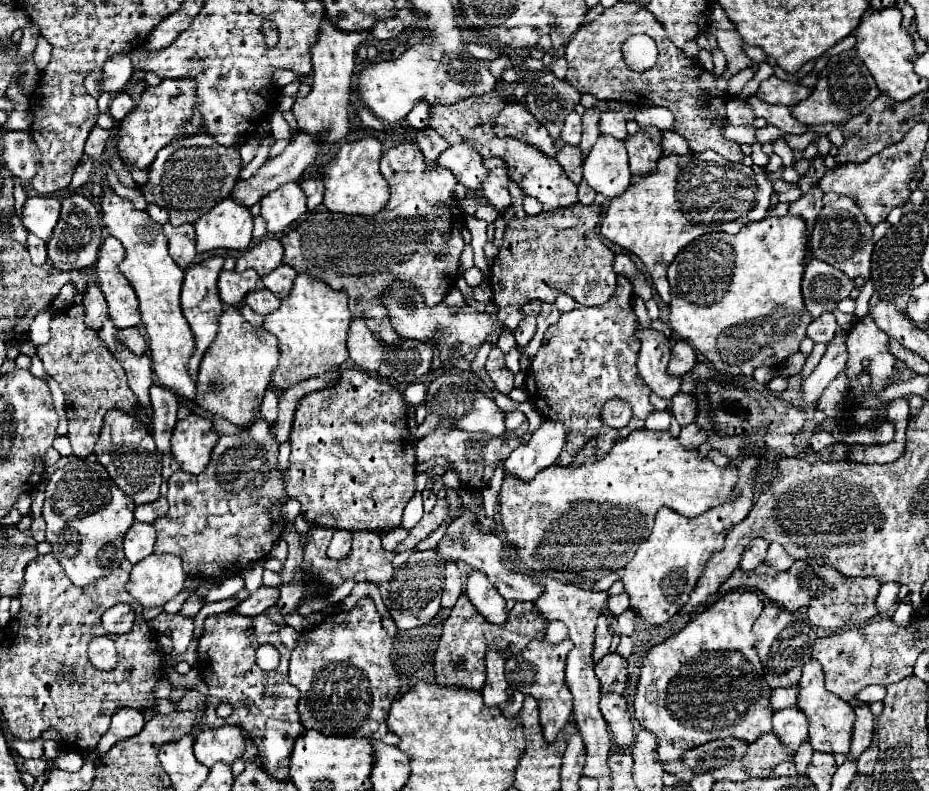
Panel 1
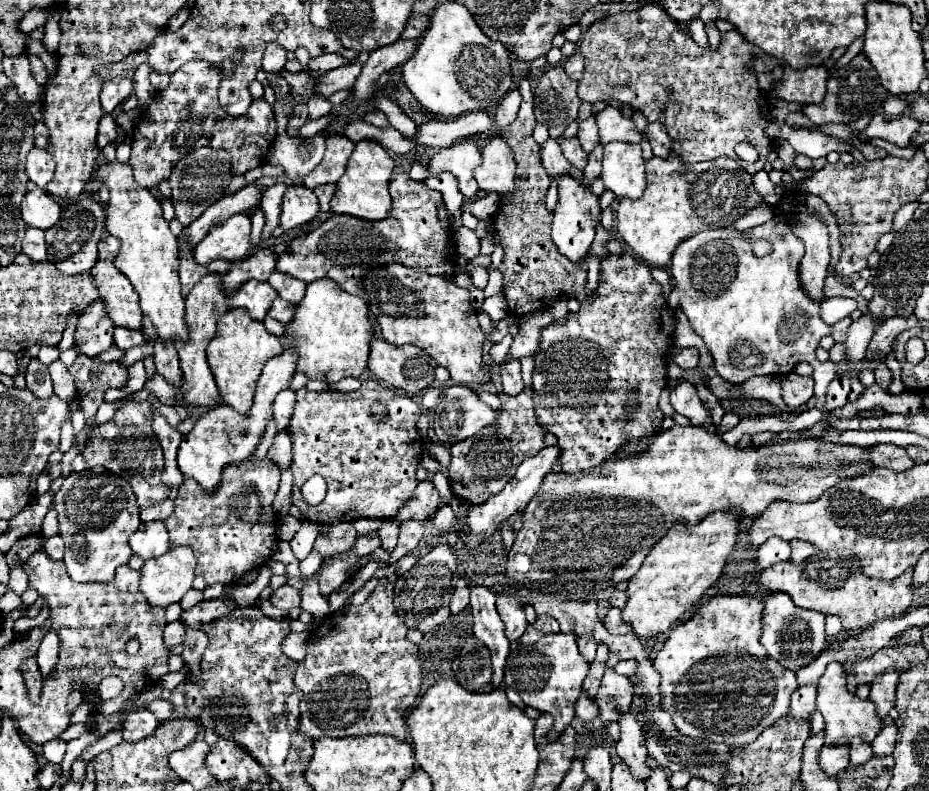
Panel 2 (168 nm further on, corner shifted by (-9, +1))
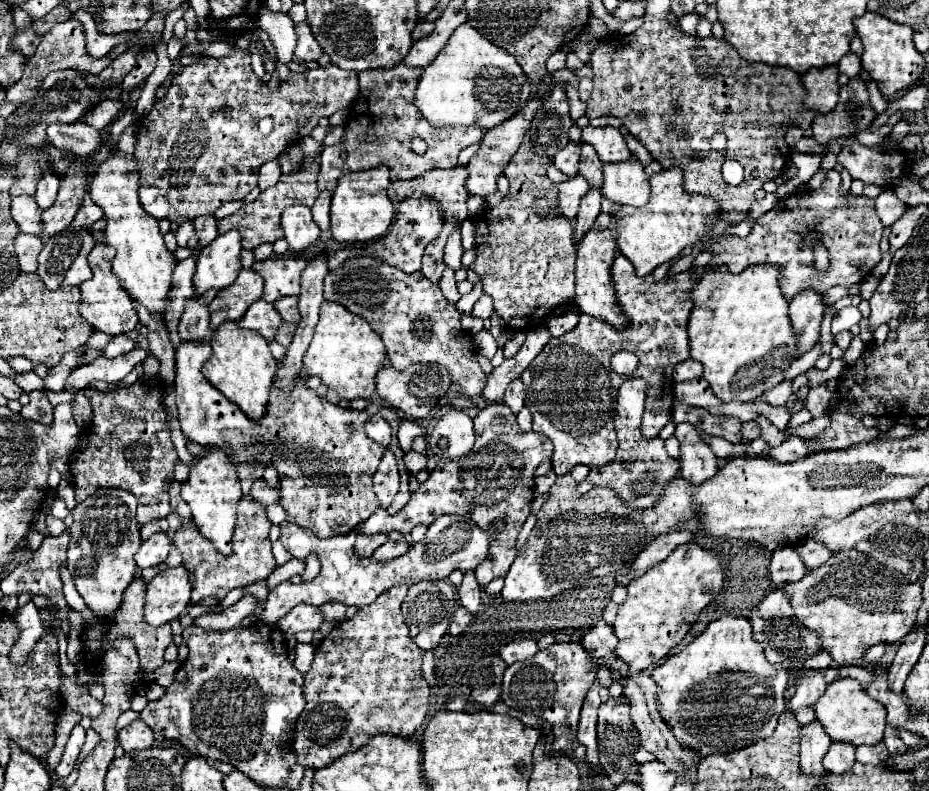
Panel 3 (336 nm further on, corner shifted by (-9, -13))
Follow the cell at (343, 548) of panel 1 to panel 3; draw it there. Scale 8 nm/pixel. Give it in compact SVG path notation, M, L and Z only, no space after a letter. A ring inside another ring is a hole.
M402 538L402 540L388 540L384 546L380 546L380 548L372 554L372 558L374 558L374 560L392 560L392 558L396 558L396 556L402 556L408 548L410 548L410 544L408 544L406 538Z

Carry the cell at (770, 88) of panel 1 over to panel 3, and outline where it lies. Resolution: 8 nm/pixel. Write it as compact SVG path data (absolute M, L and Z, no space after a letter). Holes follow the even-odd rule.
M838 66L808 70L802 74L802 84L808 92L806 106L816 114L826 114L838 104Z

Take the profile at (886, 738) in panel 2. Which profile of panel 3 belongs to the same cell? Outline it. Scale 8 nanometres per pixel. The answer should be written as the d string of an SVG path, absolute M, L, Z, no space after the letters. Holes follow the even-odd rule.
M886 726L886 734L884 734L884 744L886 744L886 748L888 748L890 756L902 754L902 752L906 752L906 750L908 750L908 748L904 746L904 742L900 740L900 736L898 736L898 730L896 730L896 728L890 728L890 726Z

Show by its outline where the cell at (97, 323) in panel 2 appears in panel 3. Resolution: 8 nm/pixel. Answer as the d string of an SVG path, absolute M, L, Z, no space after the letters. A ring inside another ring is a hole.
M68 352L68 356L64 356L64 360L62 360L56 368L52 368L52 370L48 372L48 376L44 378L44 390L62 392L66 378L76 370L76 364L78 364L78 360L80 360L82 356L84 356L84 354Z

